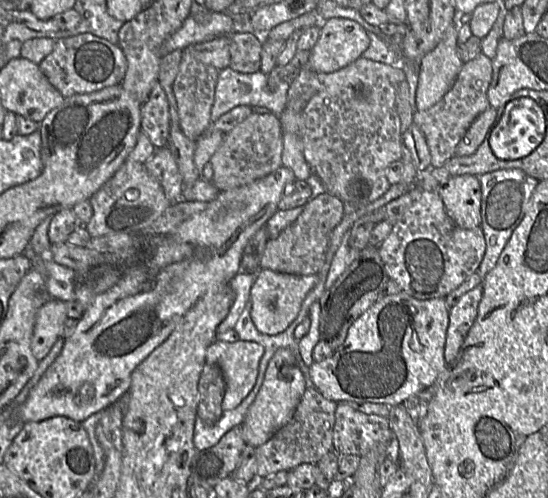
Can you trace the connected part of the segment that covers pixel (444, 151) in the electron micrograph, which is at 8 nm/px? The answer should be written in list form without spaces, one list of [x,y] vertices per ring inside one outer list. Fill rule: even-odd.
[[[479,54],[463,63],[451,89],[432,107],[416,111],[413,123],[420,129],[428,144],[431,168],[442,167],[455,155],[456,147],[476,118],[489,108],[488,88],[492,80],[493,60]]]

